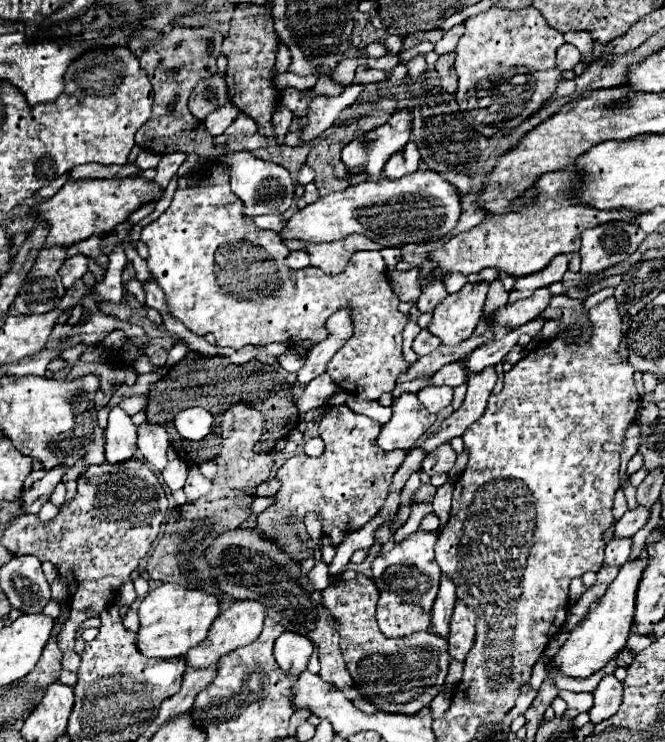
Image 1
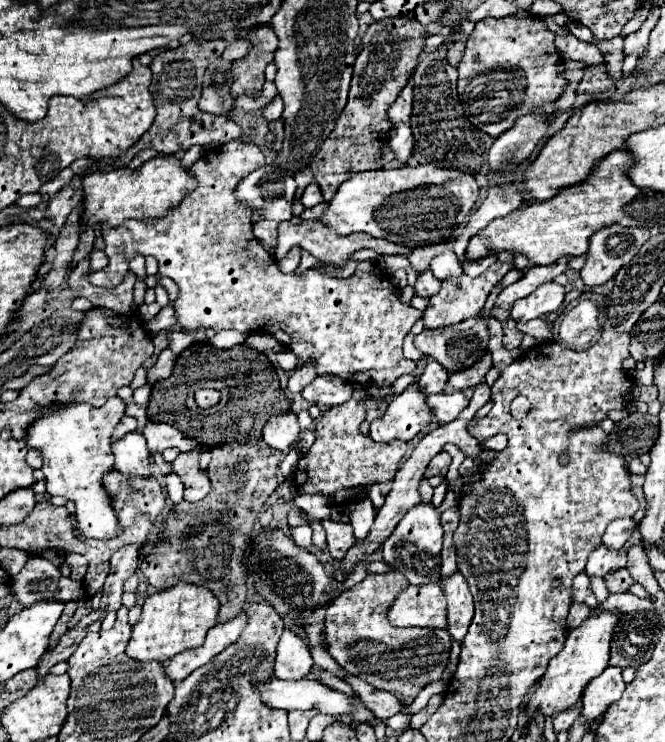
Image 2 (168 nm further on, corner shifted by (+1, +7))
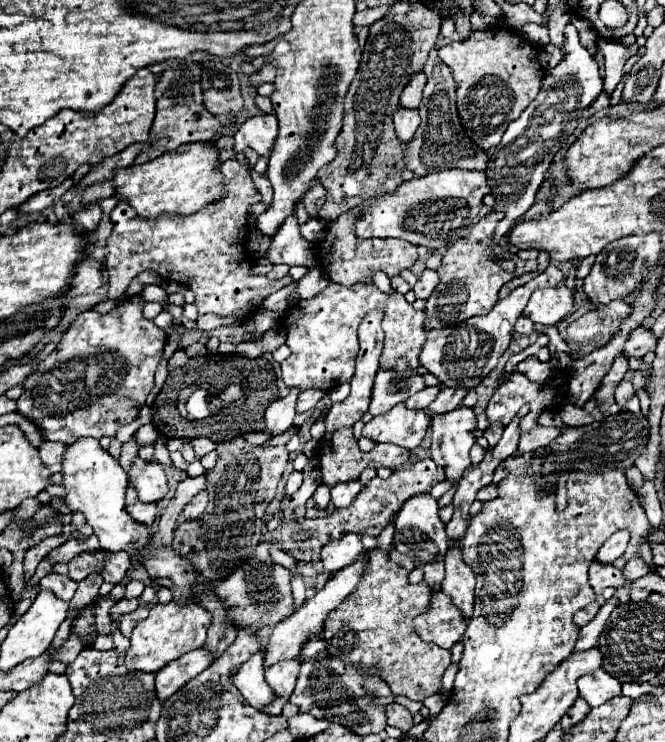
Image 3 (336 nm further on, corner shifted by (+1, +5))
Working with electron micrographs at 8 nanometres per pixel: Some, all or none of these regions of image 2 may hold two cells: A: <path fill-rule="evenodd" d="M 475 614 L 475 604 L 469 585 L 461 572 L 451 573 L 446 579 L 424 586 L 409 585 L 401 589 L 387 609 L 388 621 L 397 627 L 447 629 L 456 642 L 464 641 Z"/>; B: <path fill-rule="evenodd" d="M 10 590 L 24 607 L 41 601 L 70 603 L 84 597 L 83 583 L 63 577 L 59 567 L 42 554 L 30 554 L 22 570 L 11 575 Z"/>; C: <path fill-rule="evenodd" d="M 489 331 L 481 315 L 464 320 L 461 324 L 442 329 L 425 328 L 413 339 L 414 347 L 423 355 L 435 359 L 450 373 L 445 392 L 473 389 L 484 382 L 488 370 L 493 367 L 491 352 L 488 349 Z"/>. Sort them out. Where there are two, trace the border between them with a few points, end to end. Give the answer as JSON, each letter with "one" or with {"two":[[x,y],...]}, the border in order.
{"A":{"two":[[439,582],[446,601],[447,628]]},"B":"one","C":{"two":[[487,349],[467,367],[459,368],[450,373]]}}

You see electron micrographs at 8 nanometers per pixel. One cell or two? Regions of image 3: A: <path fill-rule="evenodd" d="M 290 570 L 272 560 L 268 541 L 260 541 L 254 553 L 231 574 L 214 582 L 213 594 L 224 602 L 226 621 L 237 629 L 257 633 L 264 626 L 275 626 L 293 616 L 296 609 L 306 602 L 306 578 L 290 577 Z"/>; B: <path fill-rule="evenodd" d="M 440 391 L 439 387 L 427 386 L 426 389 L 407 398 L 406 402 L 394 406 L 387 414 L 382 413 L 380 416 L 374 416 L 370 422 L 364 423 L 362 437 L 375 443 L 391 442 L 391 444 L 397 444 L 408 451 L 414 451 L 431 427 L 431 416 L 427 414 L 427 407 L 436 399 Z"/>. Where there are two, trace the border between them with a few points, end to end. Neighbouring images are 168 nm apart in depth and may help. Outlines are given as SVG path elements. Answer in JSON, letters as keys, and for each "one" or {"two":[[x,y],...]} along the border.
{"A":{"two":[[291,578],[289,588],[296,608]]},"B":{"two":[[403,402],[408,408],[426,411]]}}

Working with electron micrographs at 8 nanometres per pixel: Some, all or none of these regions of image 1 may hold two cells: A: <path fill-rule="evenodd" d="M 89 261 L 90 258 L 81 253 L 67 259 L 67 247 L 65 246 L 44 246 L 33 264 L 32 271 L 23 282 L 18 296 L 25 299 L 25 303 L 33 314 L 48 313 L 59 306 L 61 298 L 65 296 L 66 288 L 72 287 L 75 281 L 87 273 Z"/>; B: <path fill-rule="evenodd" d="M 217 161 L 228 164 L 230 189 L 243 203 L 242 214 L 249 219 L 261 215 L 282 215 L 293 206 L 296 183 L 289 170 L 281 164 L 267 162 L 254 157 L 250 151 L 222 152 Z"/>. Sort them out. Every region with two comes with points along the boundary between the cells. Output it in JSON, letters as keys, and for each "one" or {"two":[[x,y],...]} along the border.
{"A":{"two":[[66,258],[58,269],[61,282],[66,287]]},"B":"one"}

